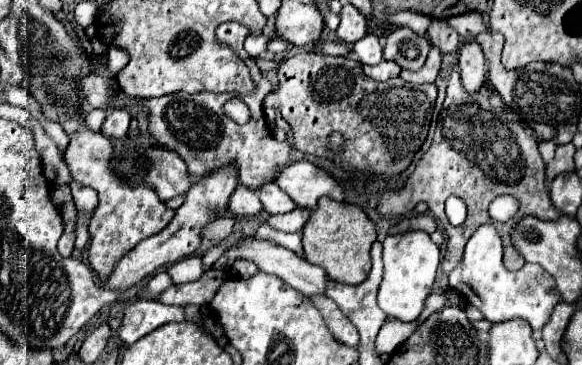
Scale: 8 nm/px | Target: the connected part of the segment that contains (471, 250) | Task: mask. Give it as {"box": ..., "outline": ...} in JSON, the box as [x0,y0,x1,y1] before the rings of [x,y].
{"box":[448,223,560,331],"outline":[[[492,223],[480,225],[468,239],[464,255],[456,269],[448,275],[448,285],[452,291],[464,295],[466,303],[478,307],[490,323],[502,323],[508,319],[526,319],[534,331],[548,323],[554,307],[560,303],[560,293],[556,291],[554,279],[540,265],[526,263],[520,271],[508,271],[502,263],[502,241]]]}

